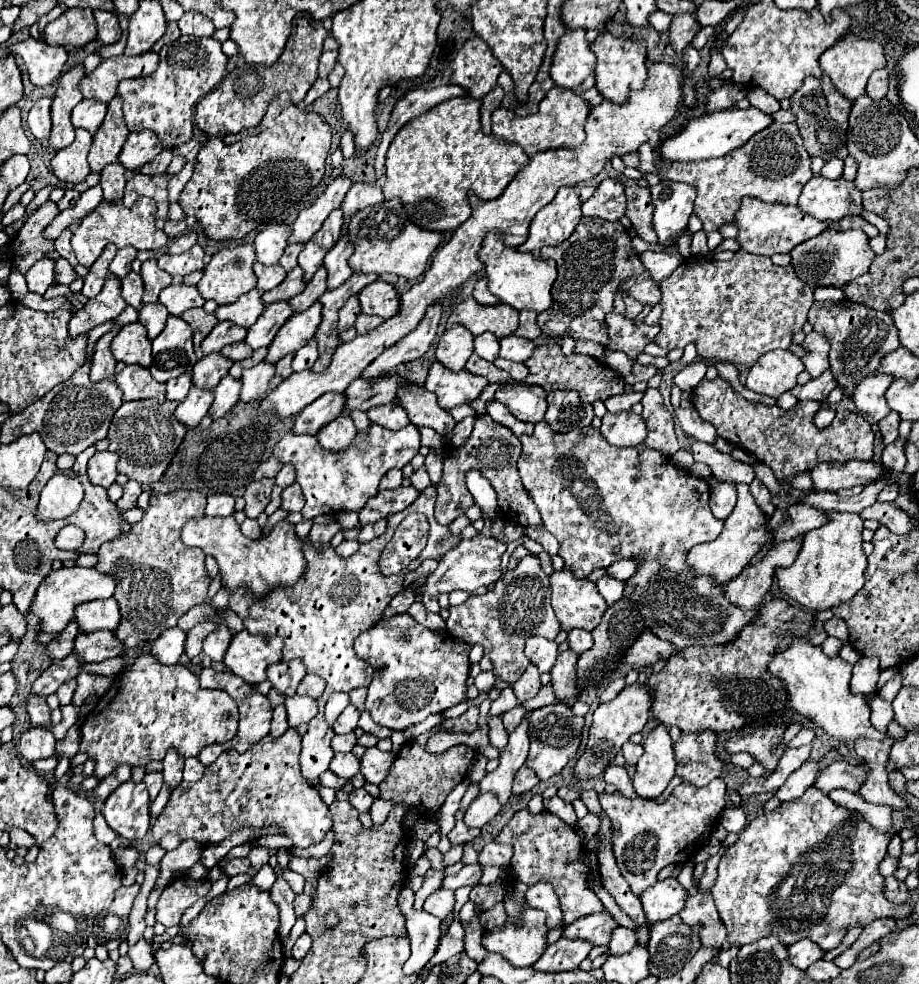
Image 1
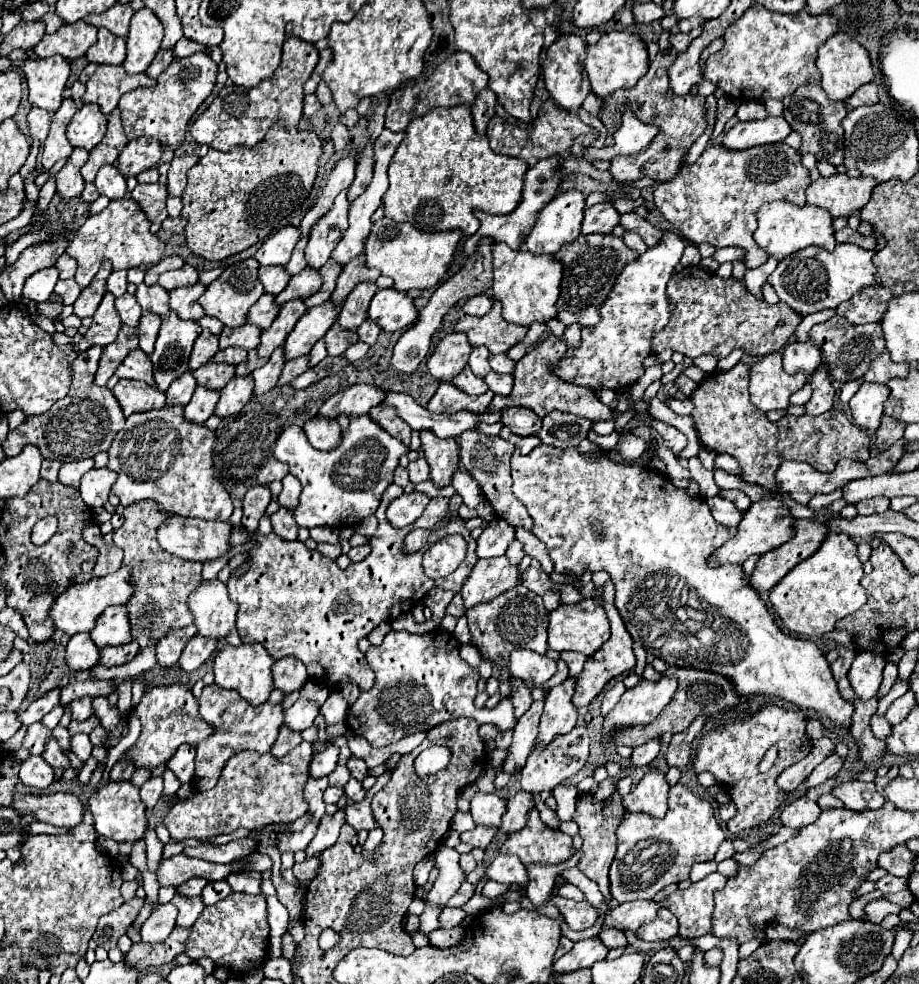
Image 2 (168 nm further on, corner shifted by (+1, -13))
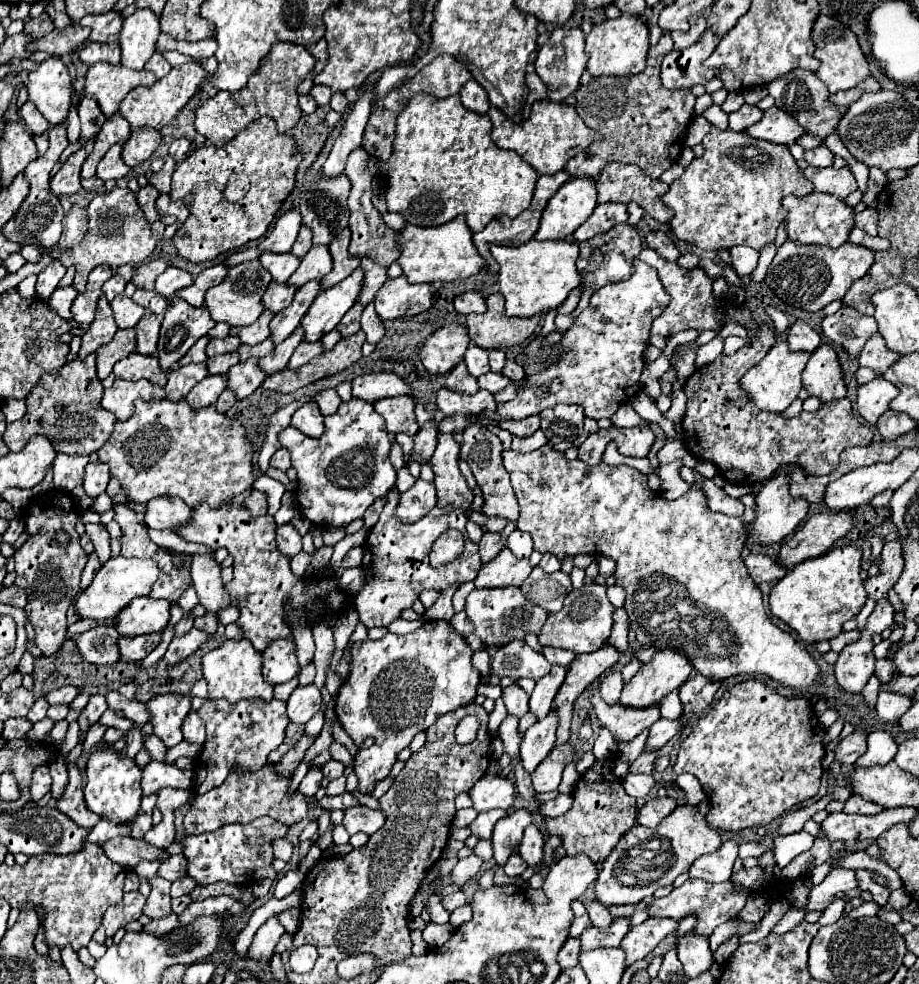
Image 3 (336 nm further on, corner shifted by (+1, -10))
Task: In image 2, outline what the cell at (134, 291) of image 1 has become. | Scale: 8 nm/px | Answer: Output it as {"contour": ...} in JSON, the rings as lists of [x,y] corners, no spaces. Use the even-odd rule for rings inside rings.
{"contour":[[[126,292],[124,296],[120,296],[114,302],[114,306],[116,306],[116,312],[120,314],[122,324],[126,324],[126,326],[138,326],[138,320],[142,316],[142,308],[138,306],[138,302],[136,302],[136,298],[132,294]]]}

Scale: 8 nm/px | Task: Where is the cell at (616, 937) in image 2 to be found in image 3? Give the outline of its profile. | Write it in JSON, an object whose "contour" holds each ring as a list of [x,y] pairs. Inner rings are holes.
{"contour":[[[592,901],[592,903],[586,903],[586,911],[588,911],[588,915],[590,915],[590,921],[594,923],[594,927],[598,927],[598,929],[608,929],[610,925],[612,925],[612,915],[608,913],[608,909],[602,905],[602,903],[598,903],[598,901]]]}

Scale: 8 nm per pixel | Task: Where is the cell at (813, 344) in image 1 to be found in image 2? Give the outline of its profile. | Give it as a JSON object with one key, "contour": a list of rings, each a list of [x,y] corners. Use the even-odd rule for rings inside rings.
{"contour":[[[792,340],[792,342],[786,344],[782,356],[784,356],[784,368],[790,374],[796,374],[798,370],[804,370],[804,372],[812,374],[822,364],[820,350],[812,342]]]}

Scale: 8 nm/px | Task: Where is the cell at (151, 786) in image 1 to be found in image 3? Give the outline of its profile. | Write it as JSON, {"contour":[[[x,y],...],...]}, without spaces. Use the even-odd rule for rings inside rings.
{"contour":[[[150,761],[142,769],[142,791],[144,791],[144,795],[158,793],[164,787],[188,789],[192,785],[194,785],[194,773],[192,771],[180,771],[176,765]]]}

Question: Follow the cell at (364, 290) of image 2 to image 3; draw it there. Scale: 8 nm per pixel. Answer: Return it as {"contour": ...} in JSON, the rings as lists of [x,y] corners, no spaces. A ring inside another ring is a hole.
{"contour":[[[362,259],[360,267],[364,271],[364,281],[362,281],[362,291],[358,295],[358,303],[368,305],[368,303],[374,301],[376,291],[384,285],[388,275],[386,275],[384,267],[378,267],[376,263],[370,263],[370,259]]]}

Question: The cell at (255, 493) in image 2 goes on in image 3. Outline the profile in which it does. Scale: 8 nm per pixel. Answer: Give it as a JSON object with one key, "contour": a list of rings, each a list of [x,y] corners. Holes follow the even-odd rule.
{"contour":[[[252,489],[250,491],[250,495],[246,497],[246,501],[244,501],[244,507],[250,511],[250,515],[252,517],[260,517],[260,515],[266,515],[266,495],[262,493],[262,491],[256,491],[256,489]]]}

